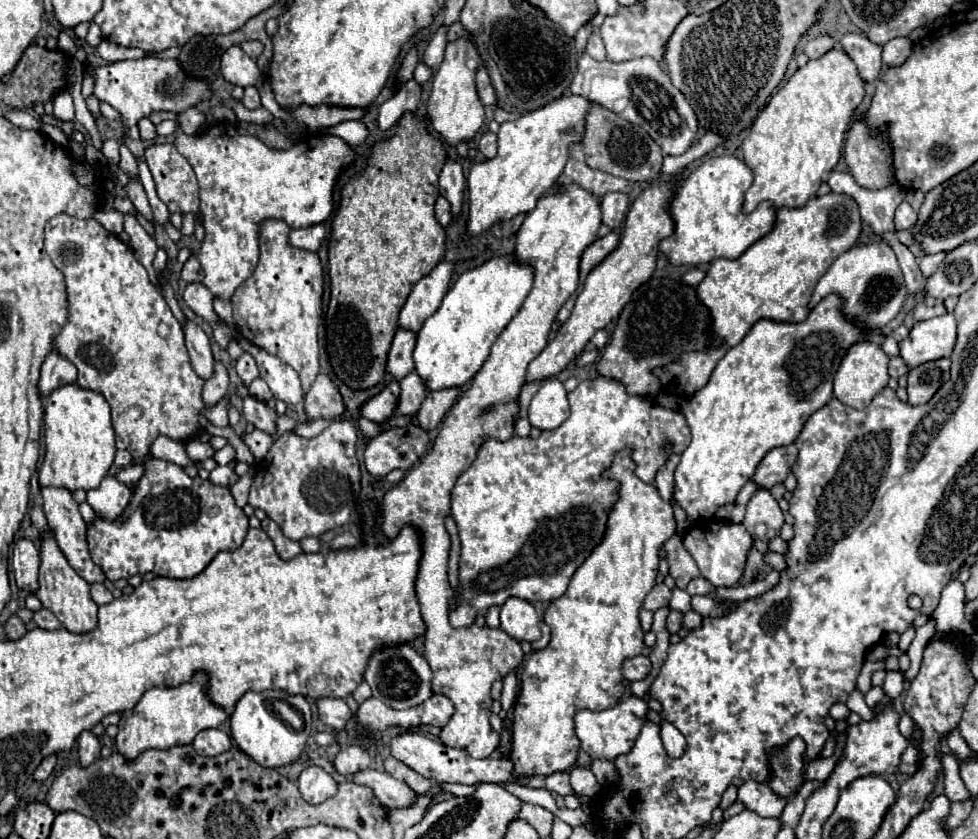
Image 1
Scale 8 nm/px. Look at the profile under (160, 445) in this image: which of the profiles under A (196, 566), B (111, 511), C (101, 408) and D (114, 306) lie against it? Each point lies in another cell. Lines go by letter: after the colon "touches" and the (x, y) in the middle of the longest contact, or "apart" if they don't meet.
A: touches (167, 461)
B: apart
C: apart
D: touches (166, 437)

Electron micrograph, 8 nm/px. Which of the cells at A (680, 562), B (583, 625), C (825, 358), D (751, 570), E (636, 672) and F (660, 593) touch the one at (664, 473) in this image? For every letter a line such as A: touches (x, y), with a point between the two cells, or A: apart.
A: apart
B: touches (660, 496)
C: touches (674, 480)
D: apart
E: apart
F: apart

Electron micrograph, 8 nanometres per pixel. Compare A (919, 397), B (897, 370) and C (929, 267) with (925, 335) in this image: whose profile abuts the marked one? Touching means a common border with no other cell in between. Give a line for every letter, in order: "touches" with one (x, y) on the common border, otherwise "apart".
A: touches (929, 361)
B: touches (904, 361)
C: apart

